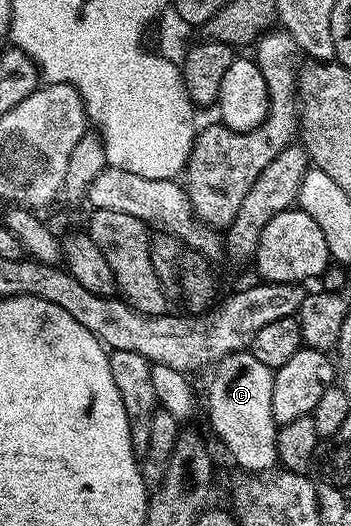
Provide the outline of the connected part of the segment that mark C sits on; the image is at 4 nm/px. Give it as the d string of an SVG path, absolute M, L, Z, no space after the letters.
M249 350L234 352L221 358L214 365L213 371L215 373L211 376L211 385L207 388L207 416L211 419L212 430L219 435L220 442L227 447L228 454L243 467L244 473L270 473L279 464L277 425L273 418L274 371L269 366L265 366L265 362L257 362L257 358Z

